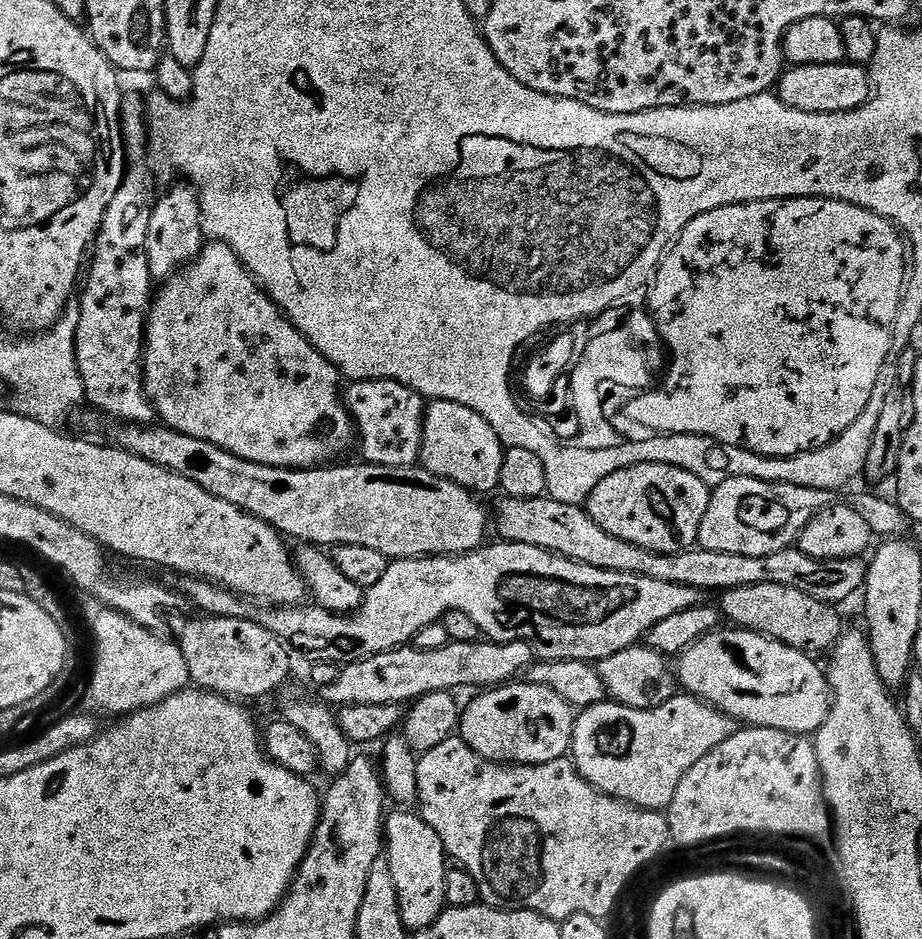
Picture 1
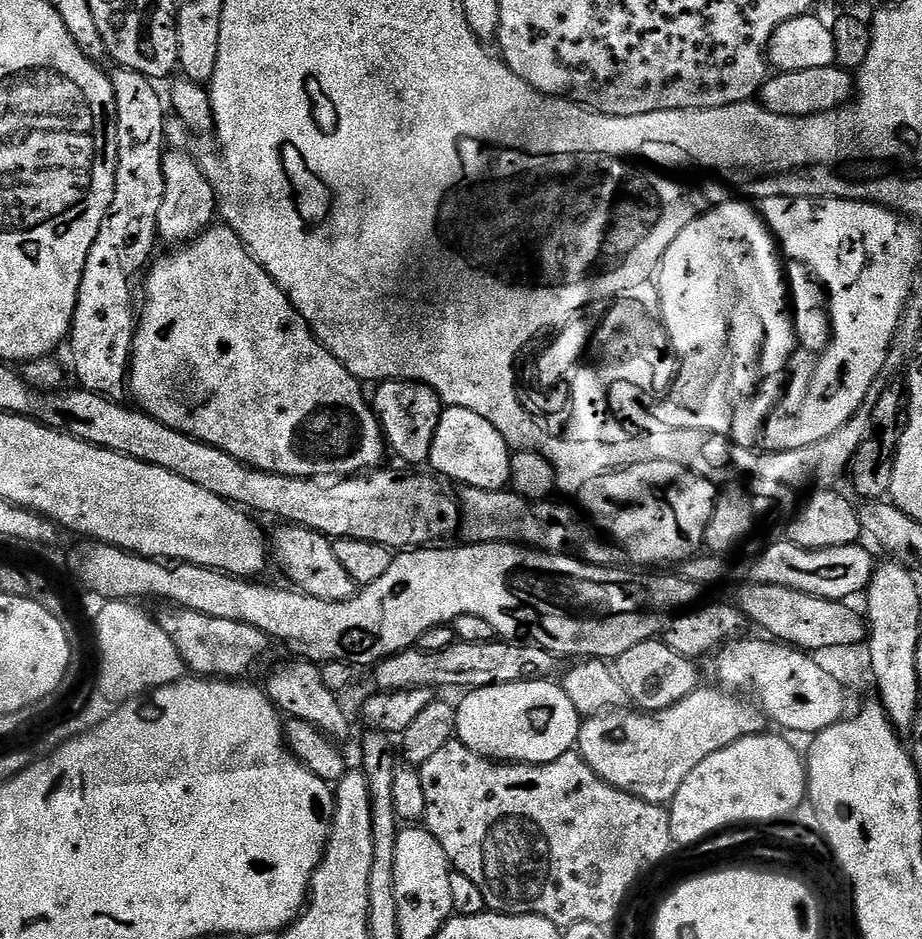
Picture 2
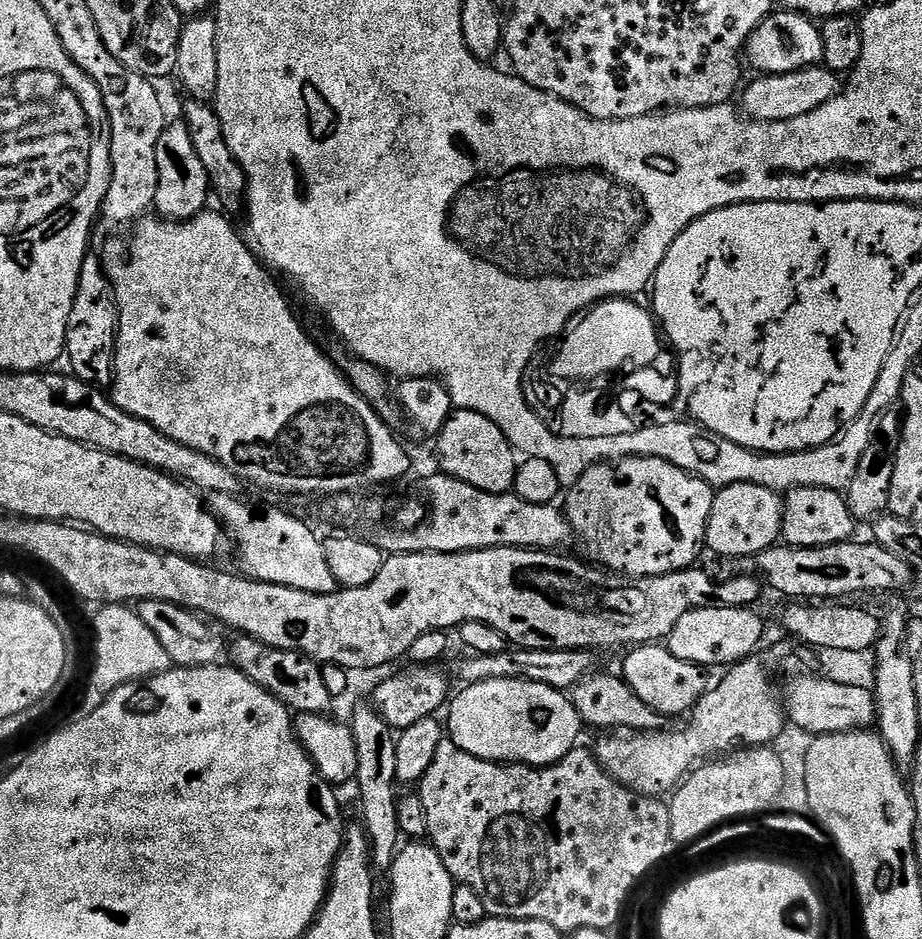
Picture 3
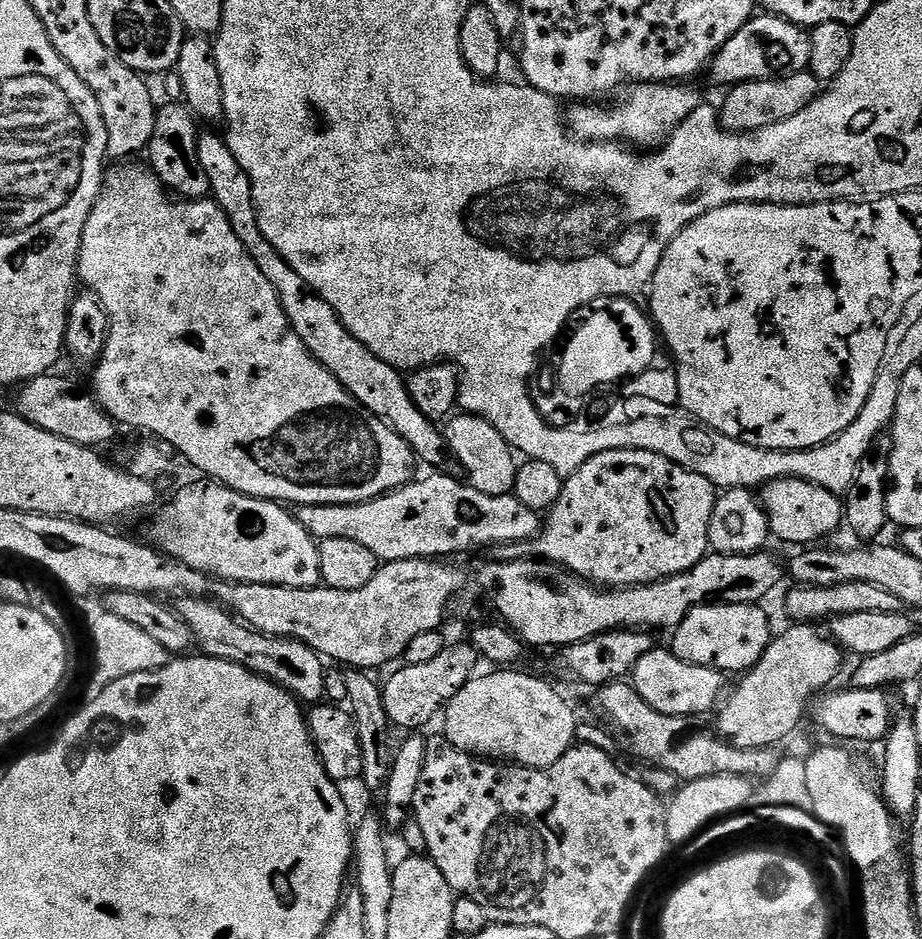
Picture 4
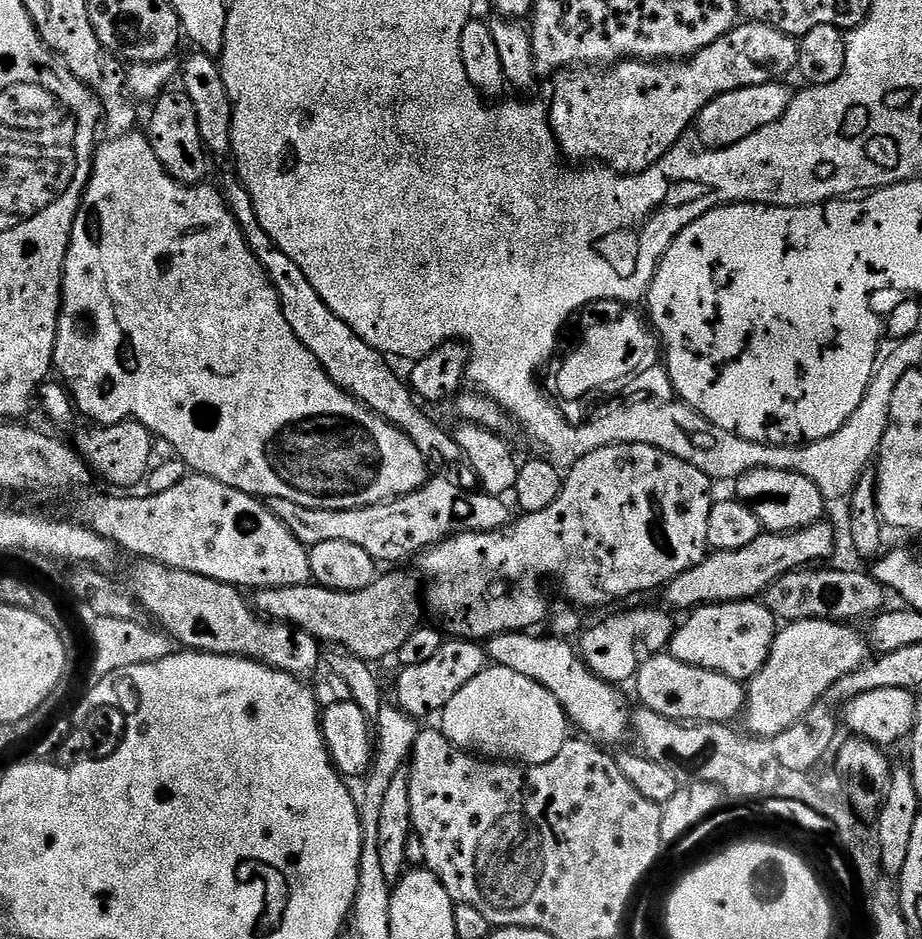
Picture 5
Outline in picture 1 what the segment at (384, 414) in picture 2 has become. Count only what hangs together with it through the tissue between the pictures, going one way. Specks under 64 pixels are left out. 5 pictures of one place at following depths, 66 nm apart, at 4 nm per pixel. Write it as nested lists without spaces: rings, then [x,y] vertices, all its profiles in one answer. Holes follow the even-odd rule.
[[[358,380],[343,389],[344,405],[358,429],[358,452],[369,464],[411,468],[420,459],[425,397],[397,380]]]

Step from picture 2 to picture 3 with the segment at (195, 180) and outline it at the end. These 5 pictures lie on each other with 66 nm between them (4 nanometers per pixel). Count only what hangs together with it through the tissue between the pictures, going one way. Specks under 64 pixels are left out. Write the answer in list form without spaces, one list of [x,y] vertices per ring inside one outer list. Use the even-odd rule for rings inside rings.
[[[182,122],[165,123],[162,138],[158,138],[158,194],[154,205],[155,211],[163,219],[183,222],[194,218],[209,207],[210,185],[206,166],[194,151],[194,138],[190,138],[190,130]]]

